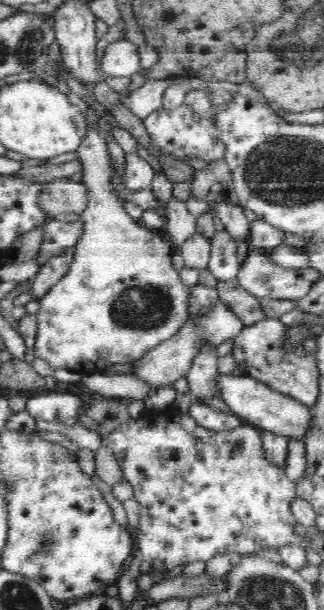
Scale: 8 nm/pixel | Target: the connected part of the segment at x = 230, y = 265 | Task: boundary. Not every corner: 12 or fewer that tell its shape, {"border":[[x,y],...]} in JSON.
{"border":[[227,230],[210,239],[206,269],[220,281],[238,274],[236,241]]}

